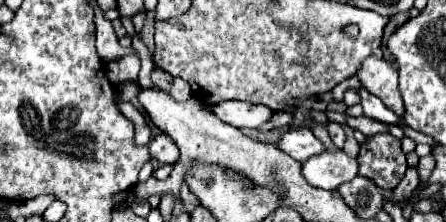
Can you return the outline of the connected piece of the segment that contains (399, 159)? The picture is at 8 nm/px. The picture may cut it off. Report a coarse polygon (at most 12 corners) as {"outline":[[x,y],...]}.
{"outline":[[381,132],[359,146],[359,174],[395,188],[407,170],[399,138]]}

